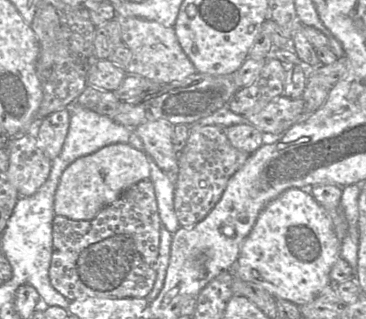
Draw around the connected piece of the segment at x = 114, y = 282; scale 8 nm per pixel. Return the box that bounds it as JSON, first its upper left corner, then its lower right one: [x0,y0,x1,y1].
[50,179,161,301]

